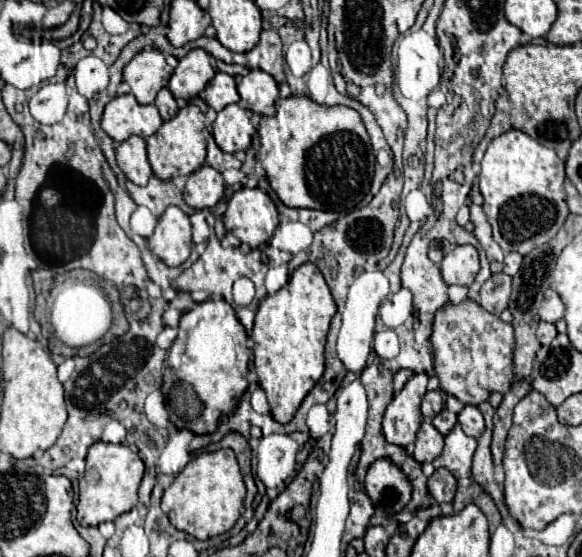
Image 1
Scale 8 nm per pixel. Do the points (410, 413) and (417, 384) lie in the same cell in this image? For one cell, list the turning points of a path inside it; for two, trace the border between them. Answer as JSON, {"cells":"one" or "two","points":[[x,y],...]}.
{"cells":"one","points":[[413,398]]}

